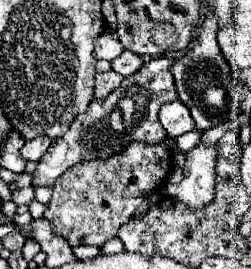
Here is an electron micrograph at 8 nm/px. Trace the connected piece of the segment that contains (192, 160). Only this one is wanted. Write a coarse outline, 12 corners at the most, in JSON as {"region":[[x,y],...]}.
{"region":[[198,143],[186,153],[184,179],[166,185],[188,209],[212,201],[216,145]]}

